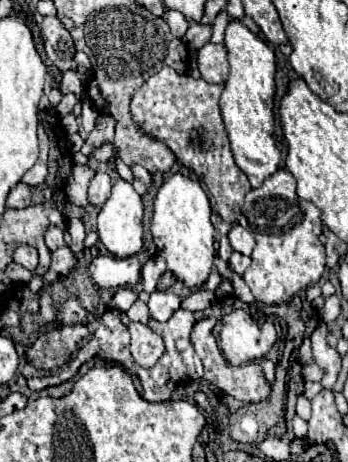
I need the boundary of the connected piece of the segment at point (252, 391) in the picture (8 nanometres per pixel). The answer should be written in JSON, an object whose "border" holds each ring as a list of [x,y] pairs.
{"border":[[[207,317],[207,319],[201,319],[193,325],[193,331],[191,331],[191,343],[199,355],[199,359],[203,361],[203,367],[205,367],[205,379],[209,383],[213,383],[217,389],[221,389],[223,393],[239,399],[239,401],[245,401],[245,403],[259,403],[263,399],[269,397],[271,393],[271,385],[267,383],[265,375],[263,375],[263,367],[259,363],[249,363],[249,365],[239,365],[239,367],[233,367],[229,365],[229,361],[223,357],[219,345],[217,345],[217,339],[213,335],[213,327],[215,327],[215,319],[213,317]]]}

